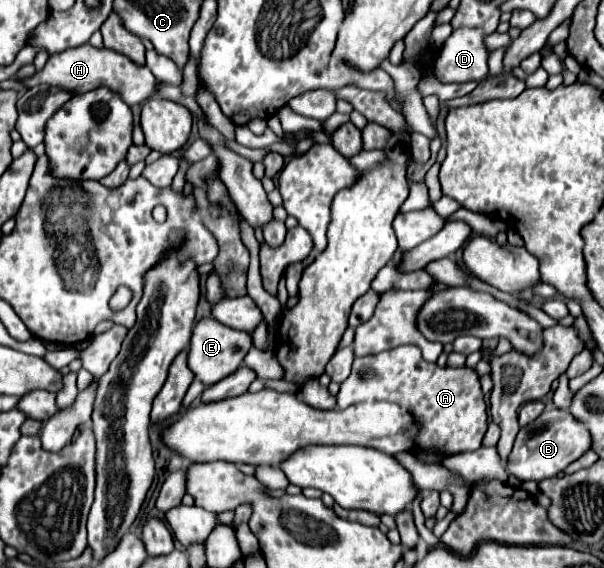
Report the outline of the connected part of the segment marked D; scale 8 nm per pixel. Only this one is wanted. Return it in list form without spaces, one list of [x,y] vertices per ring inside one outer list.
[[[464,27],[453,30],[435,59],[435,77],[443,83],[483,80],[489,74],[487,60],[490,54],[485,47],[485,37],[486,33],[480,29]]]

